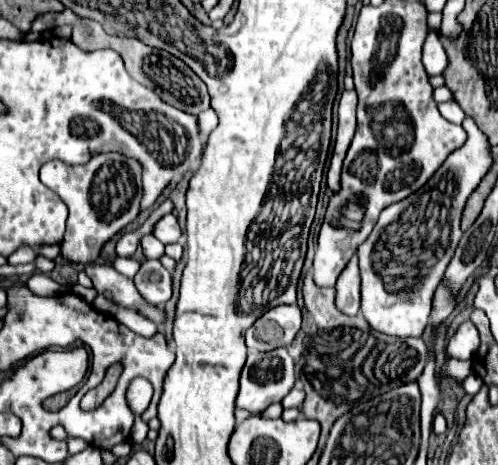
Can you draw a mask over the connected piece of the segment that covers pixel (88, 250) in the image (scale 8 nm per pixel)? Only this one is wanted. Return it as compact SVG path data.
M100 153L94 155L86 165L66 165L62 161L48 161L40 169L40 179L46 187L52 187L52 191L68 205L70 217L66 225L66 235L60 245L60 253L66 263L74 265L88 265L94 263L100 257L102 247L118 233L122 231L130 221L136 219L140 213L140 165L134 159L126 159L118 153Z

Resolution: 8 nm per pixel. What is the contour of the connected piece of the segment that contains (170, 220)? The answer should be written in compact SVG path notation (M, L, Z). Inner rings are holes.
M166 215L164 219L160 219L160 223L156 223L154 227L154 235L164 243L184 243L184 233L178 225L178 219L174 215Z

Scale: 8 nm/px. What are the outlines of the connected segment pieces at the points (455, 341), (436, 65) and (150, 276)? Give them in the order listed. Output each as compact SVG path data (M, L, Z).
M464 321L456 329L456 333L448 339L446 355L456 357L456 359L472 359L474 353L478 351L478 347L480 347L478 329L474 327L472 321Z
M428 27L428 35L424 41L424 51L422 51L422 63L424 63L428 75L442 75L444 67L448 65L448 55L440 41L438 29Z
M144 261L134 283L140 295L154 305L166 305L172 297L172 273L160 261Z

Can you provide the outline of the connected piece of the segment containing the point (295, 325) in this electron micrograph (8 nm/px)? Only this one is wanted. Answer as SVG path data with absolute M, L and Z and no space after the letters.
M278 305L256 319L256 323L246 331L246 345L252 351L272 351L276 347L286 347L300 331L300 325L302 311L298 305Z

